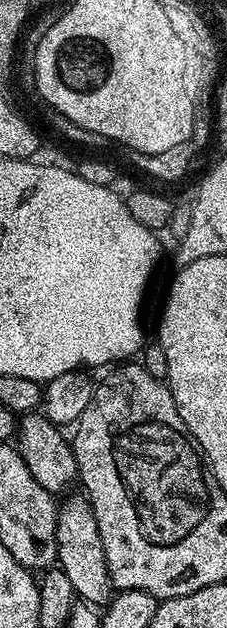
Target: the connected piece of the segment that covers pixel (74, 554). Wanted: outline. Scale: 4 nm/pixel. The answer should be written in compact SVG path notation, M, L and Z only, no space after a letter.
M67 496L66 502L61 502L56 523L56 543L58 544L57 568L68 575L68 583L72 583L75 598L81 599L87 605L102 607L112 596L112 586L108 575L108 559L104 555L104 539L100 539L100 527L96 523L96 515L92 511L89 500L85 496Z

